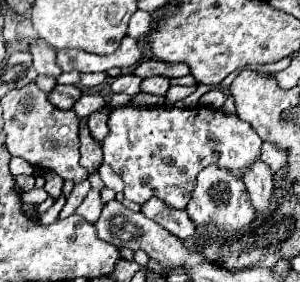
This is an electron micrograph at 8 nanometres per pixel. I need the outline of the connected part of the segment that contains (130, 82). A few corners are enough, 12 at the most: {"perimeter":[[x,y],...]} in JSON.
{"perimeter":[[134,73],[114,79],[114,93],[136,95],[142,79]]}

